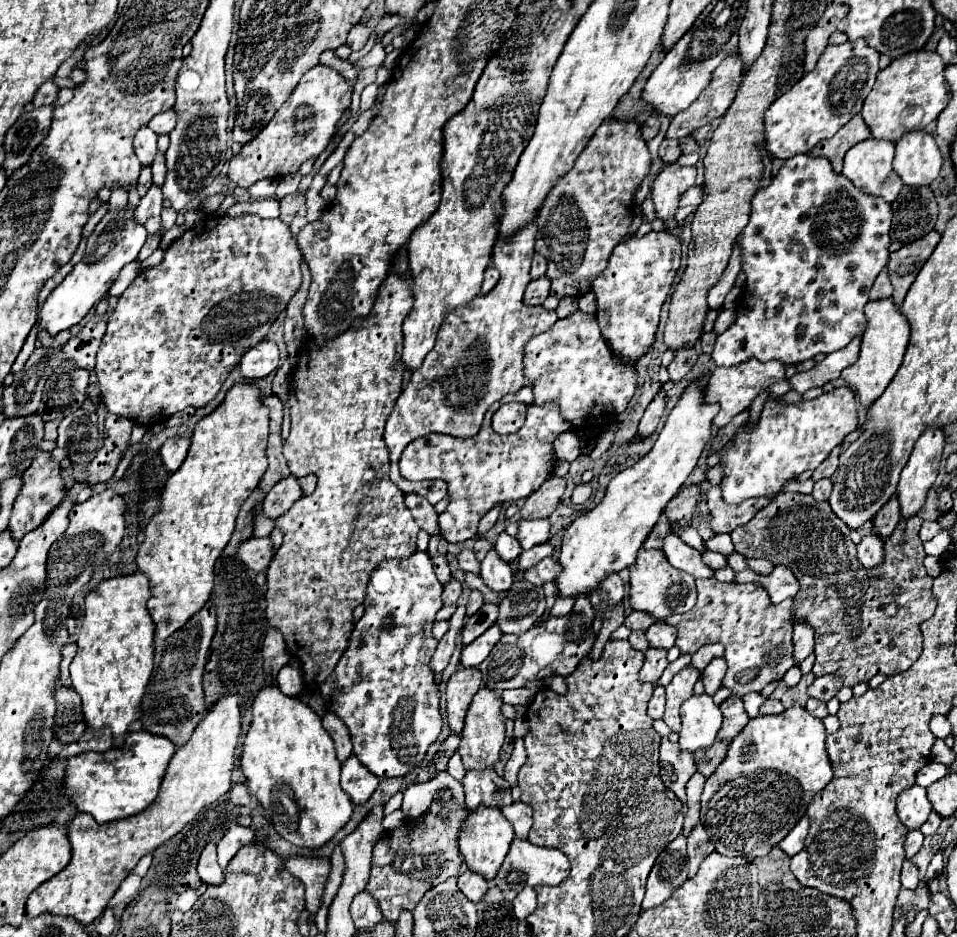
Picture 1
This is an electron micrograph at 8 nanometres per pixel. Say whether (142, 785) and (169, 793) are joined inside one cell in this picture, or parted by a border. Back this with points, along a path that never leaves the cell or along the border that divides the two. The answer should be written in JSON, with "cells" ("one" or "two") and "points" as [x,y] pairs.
{"cells":"two","points":[[77,811],[92,815],[95,821],[100,824],[138,815],[157,798],[168,764],[171,757],[177,752],[178,746]]}

